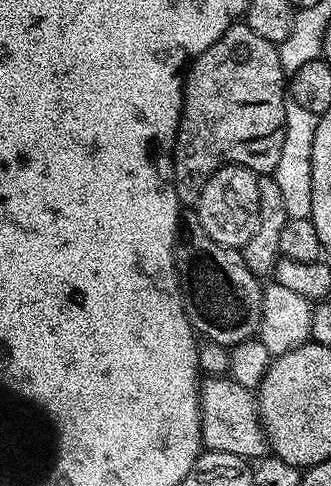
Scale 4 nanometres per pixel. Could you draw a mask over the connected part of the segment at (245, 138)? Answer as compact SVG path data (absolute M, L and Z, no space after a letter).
M237 23L230 26L226 35L222 35L222 39L218 39L218 43L210 43L210 47L206 47L206 51L202 51L202 55L198 55L195 61L188 66L184 77L184 106L180 116L180 126L176 132L176 145L172 148L172 177L176 182L176 194L181 206L195 206L202 194L203 187L206 186L206 181L224 165L240 165L243 168L251 169L257 175L271 174L278 167L278 155L282 155L284 120L289 112L284 106L284 101L286 105L286 73L284 77L284 69L286 69L286 65L280 60L277 42L262 39L262 35L250 31L247 23Z

